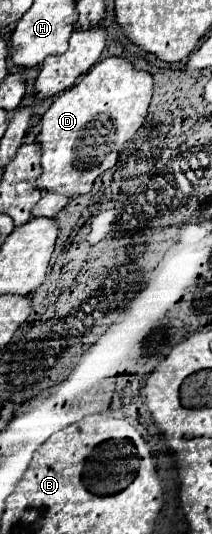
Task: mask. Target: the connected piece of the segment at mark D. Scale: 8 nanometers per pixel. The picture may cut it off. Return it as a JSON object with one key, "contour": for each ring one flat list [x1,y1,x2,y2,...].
{"contour":[[107,57,95,63,81,75,79,83,61,91,41,117,37,141,43,147,43,173,37,179,37,187,65,193,67,197,89,193,93,181,117,163,123,143,143,125,151,93,151,73,137,71,125,57]]}

